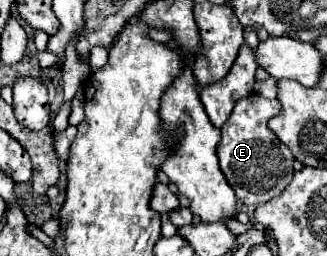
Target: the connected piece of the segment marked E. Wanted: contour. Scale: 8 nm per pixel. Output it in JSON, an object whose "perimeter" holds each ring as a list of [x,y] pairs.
{"perimeter":[[[252,93],[244,99],[240,99],[230,115],[230,119],[222,125],[222,139],[218,143],[218,159],[220,169],[228,181],[228,185],[236,191],[236,197],[242,203],[266,203],[280,195],[294,177],[294,157],[292,151],[268,129],[268,119],[272,119],[276,113],[280,113],[280,101],[278,99],[266,99],[258,93]]]}

